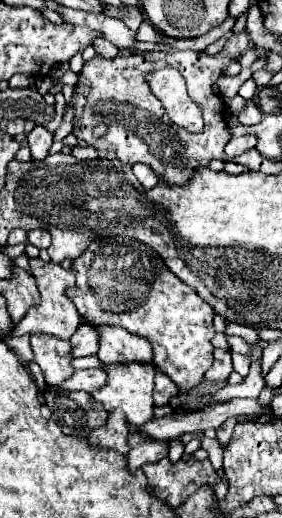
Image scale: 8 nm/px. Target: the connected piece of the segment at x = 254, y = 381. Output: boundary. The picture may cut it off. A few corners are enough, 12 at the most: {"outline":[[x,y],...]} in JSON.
{"outline":[[228,336],[232,352],[250,358],[242,384],[220,388],[208,406],[234,398],[256,398],[266,386],[262,348]]}

